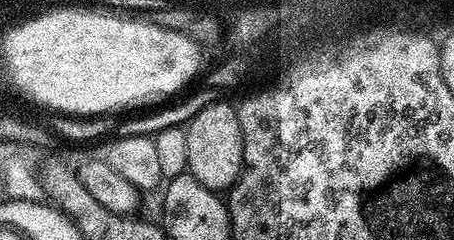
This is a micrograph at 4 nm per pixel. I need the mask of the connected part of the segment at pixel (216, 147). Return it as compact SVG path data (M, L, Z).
M219 101L200 109L186 127L188 171L208 189L222 193L234 186L242 173L242 134L235 104Z

